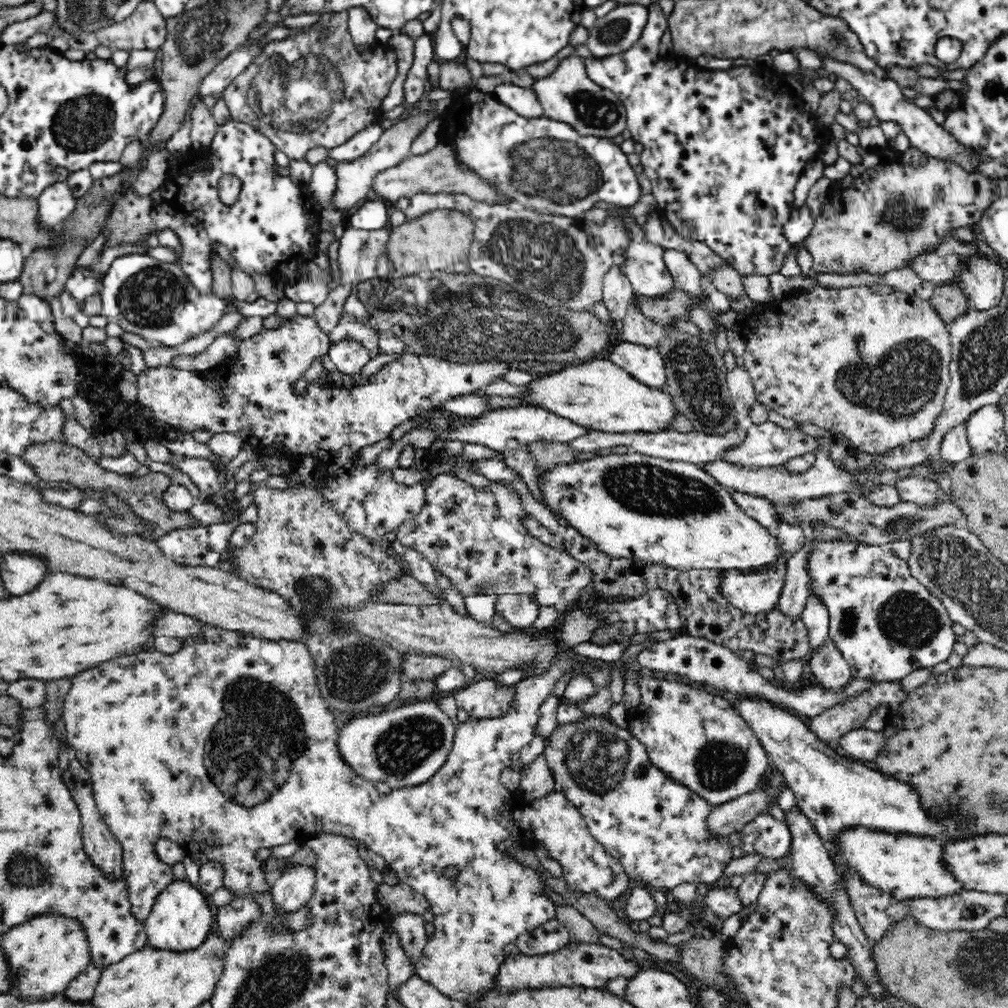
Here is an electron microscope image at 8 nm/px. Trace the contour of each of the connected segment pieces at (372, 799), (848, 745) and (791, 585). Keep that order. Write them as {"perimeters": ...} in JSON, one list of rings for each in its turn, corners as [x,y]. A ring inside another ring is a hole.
{"perimeters":[[[[205,621],[198,622],[199,630],[191,636],[180,640],[179,650],[176,653],[167,654],[145,649],[139,653],[113,657],[95,668],[75,674],[70,677],[71,686],[63,700],[62,715],[65,721],[65,732],[67,733],[66,741],[71,746],[72,757],[82,763],[82,766],[89,774],[89,778],[92,779],[93,795],[99,813],[121,842],[123,874],[128,881],[132,912],[135,912],[135,915],[139,916],[139,918],[145,919],[152,912],[157,898],[168,886],[176,881],[172,865],[160,860],[159,854],[156,852],[156,843],[160,839],[167,838],[182,845],[187,856],[194,860],[200,868],[206,863],[216,863],[217,867],[221,868],[222,886],[228,892],[232,892],[232,894],[248,896],[254,894],[254,892],[270,892],[271,890],[272,881],[265,874],[263,861],[258,858],[258,850],[260,848],[275,847],[280,844],[288,844],[288,842],[297,842],[303,845],[312,832],[318,832],[322,828],[330,832],[341,832],[346,836],[356,837],[362,844],[367,846],[371,853],[378,853],[384,856],[388,863],[388,869],[396,873],[401,886],[412,887],[432,903],[431,911],[435,915],[433,920],[435,931],[421,948],[422,956],[417,960],[417,974],[420,978],[433,984],[451,1000],[463,1000],[468,996],[468,992],[480,992],[480,990],[490,988],[496,983],[499,966],[506,958],[504,952],[506,944],[515,942],[520,935],[538,929],[545,922],[555,918],[555,905],[543,893],[544,884],[539,880],[535,871],[523,867],[506,855],[506,851],[515,841],[520,841],[524,844],[528,840],[533,843],[541,843],[549,851],[549,854],[562,865],[565,881],[574,890],[582,890],[601,896],[610,903],[628,888],[631,880],[621,868],[621,864],[616,862],[616,859],[606,848],[591,835],[587,822],[584,820],[579,808],[576,808],[576,805],[571,800],[568,800],[564,792],[555,790],[550,795],[544,796],[544,798],[529,802],[529,800],[522,799],[518,791],[508,791],[499,781],[502,768],[510,767],[518,771],[520,766],[526,766],[528,762],[532,762],[536,754],[545,752],[545,740],[540,735],[539,724],[541,706],[553,694],[556,682],[566,673],[566,668],[570,666],[568,663],[570,663],[570,658],[572,657],[571,652],[560,646],[560,644],[556,646],[557,652],[546,671],[542,671],[540,674],[532,674],[532,676],[517,683],[515,709],[511,713],[491,719],[470,717],[466,722],[460,723],[447,761],[438,773],[427,783],[419,784],[418,787],[393,790],[384,797],[378,793],[372,783],[366,783],[364,780],[356,778],[356,775],[348,770],[348,765],[340,758],[340,753],[336,749],[337,731],[339,729],[335,724],[334,713],[329,707],[327,700],[322,696],[317,681],[316,666],[318,666],[318,663],[316,663],[316,657],[314,657],[314,654],[312,654],[312,651],[303,640],[260,639],[243,631],[228,630]],[[451,865],[455,865],[459,871],[455,881],[451,881],[443,875],[445,869]]],[[[867,729],[852,730],[839,739],[847,757],[863,761],[870,761],[880,750],[883,734]]],[[[810,544],[787,560],[787,577],[780,596],[776,612],[795,622],[802,621],[811,593],[808,586],[808,573],[804,569],[804,558],[810,550]]]]}

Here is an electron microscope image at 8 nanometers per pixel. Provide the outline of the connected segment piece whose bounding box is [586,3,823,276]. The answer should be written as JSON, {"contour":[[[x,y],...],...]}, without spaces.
{"contour":[[[657,3],[648,5],[650,9],[649,21],[644,29],[643,35],[638,42],[630,50],[626,52],[605,57],[590,57],[586,59],[587,71],[589,77],[616,93],[616,96],[622,101],[627,113],[626,129],[632,135],[631,139],[636,144],[642,144],[644,151],[640,154],[640,164],[644,174],[650,180],[652,185],[652,196],[656,200],[656,210],[664,219],[668,220],[674,234],[680,238],[688,240],[699,240],[706,246],[712,248],[720,256],[726,258],[731,266],[736,269],[741,276],[760,274],[768,276],[779,272],[786,260],[786,256],[792,252],[794,246],[784,234],[784,225],[790,218],[791,210],[794,208],[794,190],[795,186],[805,169],[806,162],[814,160],[819,155],[822,148],[823,140],[817,136],[818,125],[813,114],[809,114],[802,106],[798,106],[794,102],[794,98],[782,93],[776,93],[776,89],[768,90],[758,75],[755,75],[748,66],[736,67],[727,71],[714,71],[702,69],[700,72],[692,70],[692,68],[668,68],[664,66],[664,62],[658,58],[658,44],[662,42],[662,36],[668,28],[666,14],[662,10],[662,6]]]}

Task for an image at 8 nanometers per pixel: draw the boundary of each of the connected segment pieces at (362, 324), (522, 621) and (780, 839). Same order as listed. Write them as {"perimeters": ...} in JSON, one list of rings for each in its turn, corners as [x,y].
{"perimeters":[[[[344,314],[342,320],[328,334],[330,344],[338,344],[341,340],[352,339],[361,342],[371,352],[371,356],[379,354],[378,335],[372,320],[353,320]]],[[[500,594],[495,599],[495,615],[510,628],[527,630],[538,619],[539,608],[528,596]]],[[[760,810],[752,820],[736,832],[738,845],[746,855],[764,858],[784,858],[789,855],[790,831],[784,821],[777,820],[768,811]]]]}

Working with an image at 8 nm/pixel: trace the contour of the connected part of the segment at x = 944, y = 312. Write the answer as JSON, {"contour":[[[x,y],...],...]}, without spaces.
{"contour":[[[952,284],[936,286],[929,301],[947,325],[970,309],[964,293],[960,293],[960,289]]]}

